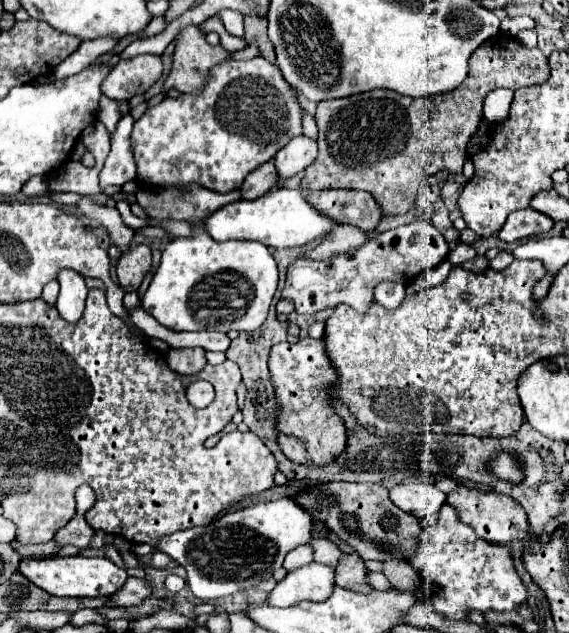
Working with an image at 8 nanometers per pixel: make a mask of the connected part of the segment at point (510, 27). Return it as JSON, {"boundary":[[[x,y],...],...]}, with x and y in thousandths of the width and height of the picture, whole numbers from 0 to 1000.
{"boundary":[[[931,25],[886,28],[882,38],[879,38],[882,51],[889,51],[889,54],[896,54],[896,57],[907,57],[914,47],[921,47],[921,44],[938,44],[938,41],[942,41],[942,35],[938,35]]]}

